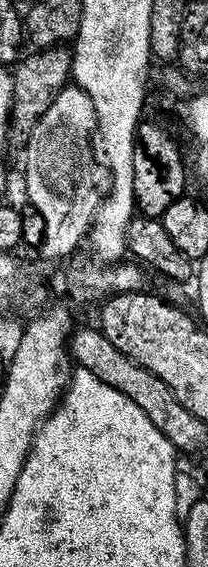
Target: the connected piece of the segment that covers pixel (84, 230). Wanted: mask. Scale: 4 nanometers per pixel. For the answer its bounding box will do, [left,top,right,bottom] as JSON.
[25,83,109,262]

